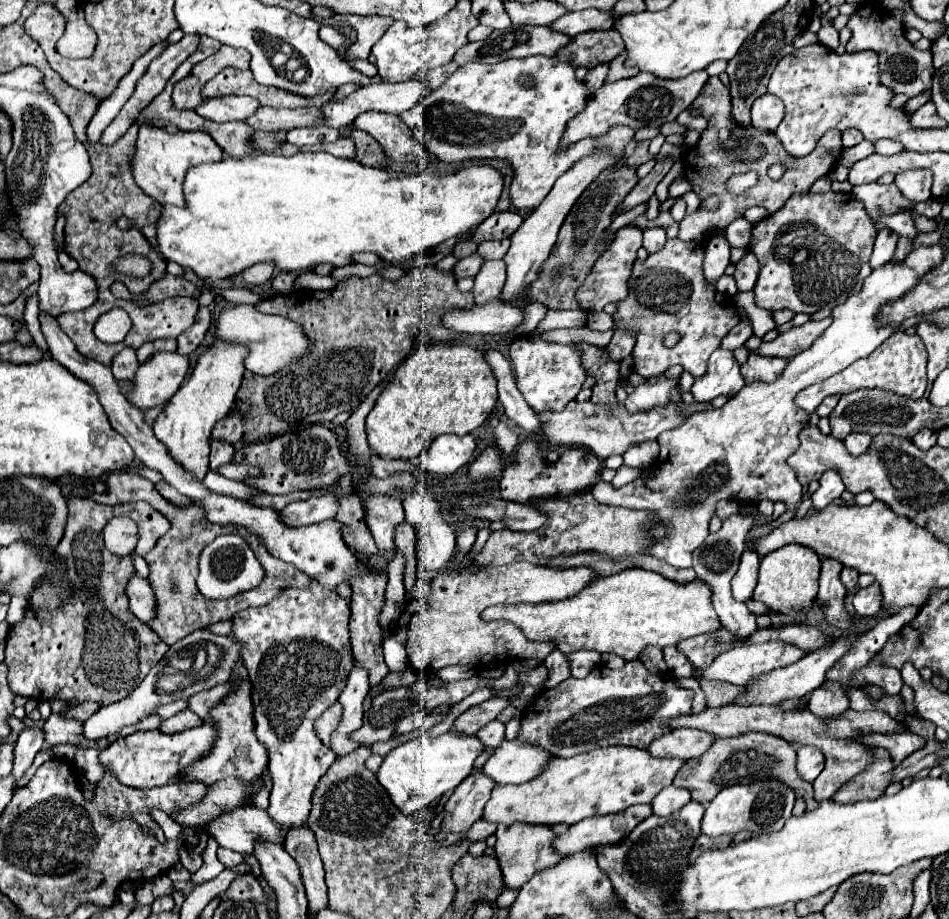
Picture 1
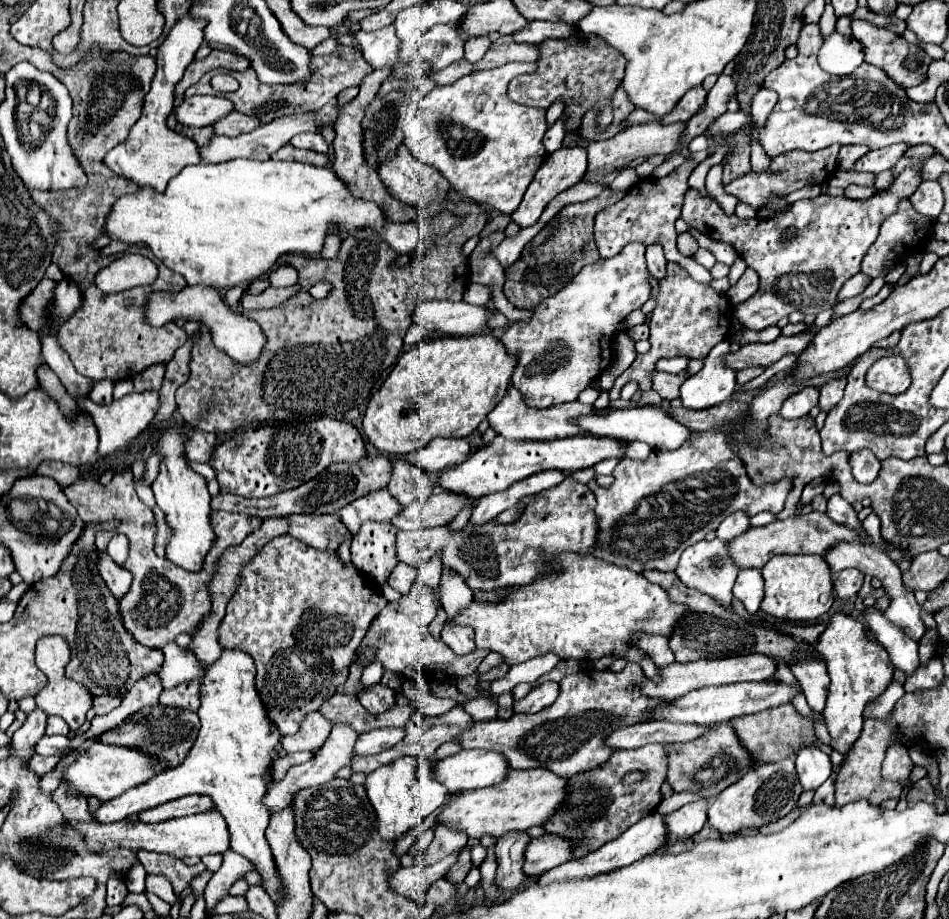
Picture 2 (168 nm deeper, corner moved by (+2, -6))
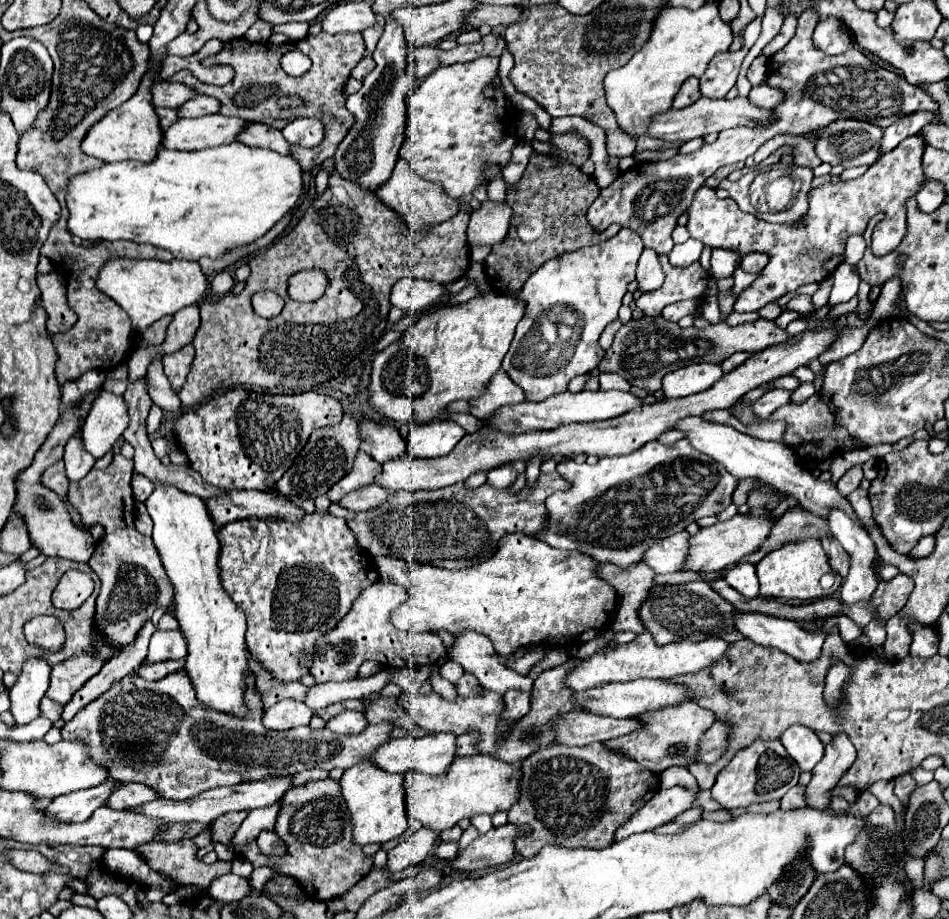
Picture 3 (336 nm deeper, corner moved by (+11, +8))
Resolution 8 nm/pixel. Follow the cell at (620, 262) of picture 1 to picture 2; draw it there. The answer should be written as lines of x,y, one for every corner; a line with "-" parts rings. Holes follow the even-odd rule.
632,242
620,254
588,264
562,290
544,298
528,322
514,322
504,332
502,342
506,348
516,348
518,354
512,384
522,392
528,406
550,408
574,402
602,374
602,360
606,360
606,368
610,366
612,340
624,330
622,322
652,296
644,252
646,246

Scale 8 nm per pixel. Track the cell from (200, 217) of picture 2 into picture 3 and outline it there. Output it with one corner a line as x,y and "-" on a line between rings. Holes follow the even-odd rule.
233,142
233,144
225,144
225,146
217,146
217,148
205,148
205,150
195,150
195,152
179,152
179,150
161,150
159,156
149,162
113,162
113,164
105,164
97,170
89,170
81,176
75,176
69,184
67,190
67,206
69,206
69,232
83,238
83,240
133,240
133,242
147,242
153,244
157,248
169,250
177,260
199,260
203,256
209,256
213,260
221,258
223,254
235,250
235,248
243,248
253,244
257,238
261,238
267,230
271,230
283,216
289,214
289,210
299,202
301,194
303,194
303,172
301,166
297,164
297,160
293,156
281,156
277,152
265,150
265,148
251,148
247,144
241,142

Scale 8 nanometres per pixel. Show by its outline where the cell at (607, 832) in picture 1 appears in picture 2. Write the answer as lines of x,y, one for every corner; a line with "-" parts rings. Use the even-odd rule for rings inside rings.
550,834
534,838
528,842
528,846
524,850
522,870
530,878
536,878
536,876
548,872
550,868
556,868
558,864
570,860
570,850
572,850
570,840
550,836

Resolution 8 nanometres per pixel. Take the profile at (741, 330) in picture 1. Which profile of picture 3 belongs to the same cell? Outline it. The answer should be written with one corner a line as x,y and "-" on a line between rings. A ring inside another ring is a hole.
919,136
905,138
893,152
883,154
877,164
857,178
847,182
827,182
809,192
807,214
795,224
771,224
761,218
741,212
733,200
719,200
715,190
703,186
695,192
691,206
687,208
687,230
691,238
701,240
709,248
729,248
743,254
761,252
769,256
769,264
761,270
757,280
745,288
735,300
735,312
757,312
769,302
779,300
785,294
797,292
797,288
823,282
845,260
845,244
853,234
863,234
867,222
877,212
889,212
889,216
905,218
905,202
911,198
925,180
921,168
923,140

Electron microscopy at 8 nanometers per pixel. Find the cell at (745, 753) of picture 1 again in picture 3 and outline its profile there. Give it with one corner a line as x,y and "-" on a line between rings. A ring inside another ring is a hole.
685,702
681,706
673,706
673,708
663,708
659,712
647,712
637,716
639,720
645,720
645,728
639,732
633,732
629,736
621,736
621,738
613,738
609,742
605,742
609,748
625,752
627,756
631,756
633,760
637,760
641,766
649,768
655,774
661,774
665,768
669,766
691,766
697,764
697,744
701,740
701,736
711,728
711,724
715,722
713,712
701,708
699,704
693,702

